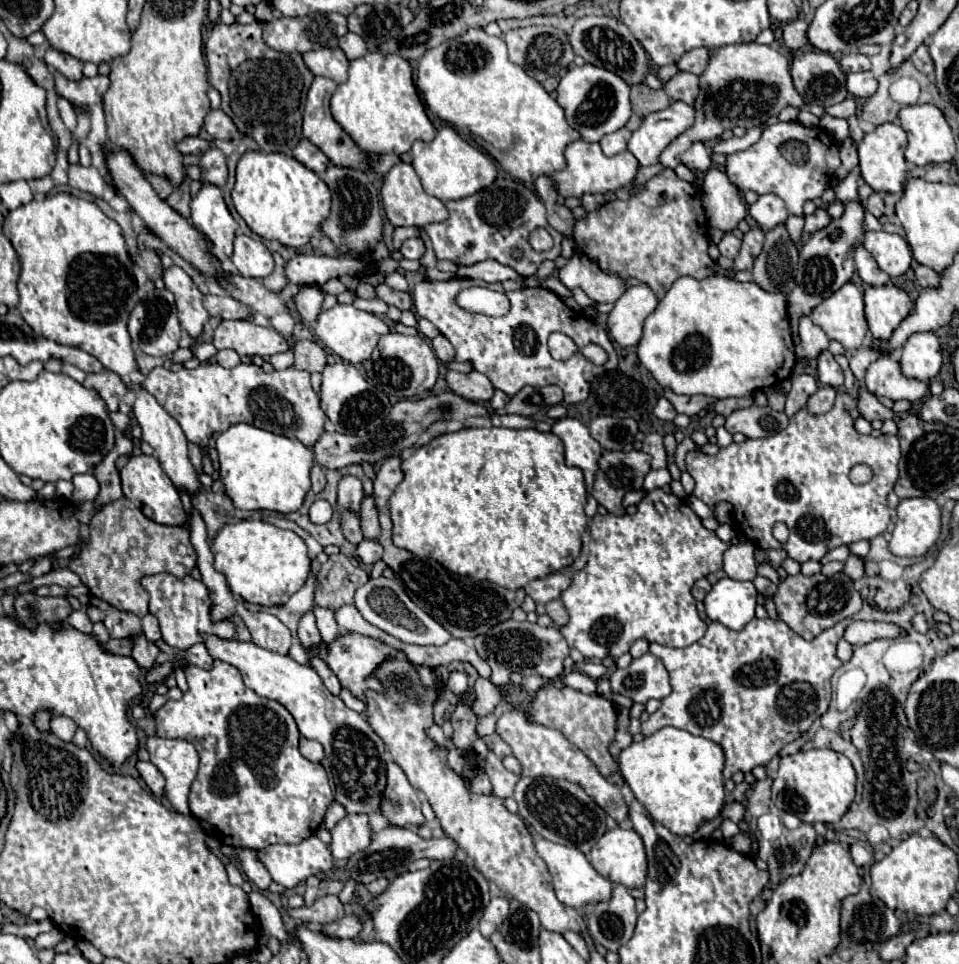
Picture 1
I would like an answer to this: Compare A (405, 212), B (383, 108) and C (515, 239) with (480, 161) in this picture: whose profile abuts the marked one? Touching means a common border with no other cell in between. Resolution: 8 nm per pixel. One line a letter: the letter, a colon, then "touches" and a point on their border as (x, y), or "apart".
A: touches (423, 187)
B: touches (424, 140)
C: touches (475, 193)

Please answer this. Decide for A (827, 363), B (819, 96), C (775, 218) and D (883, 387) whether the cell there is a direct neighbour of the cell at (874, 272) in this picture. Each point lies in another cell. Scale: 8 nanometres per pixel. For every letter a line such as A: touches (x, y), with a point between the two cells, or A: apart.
A: apart
B: apart
C: apart
D: apart

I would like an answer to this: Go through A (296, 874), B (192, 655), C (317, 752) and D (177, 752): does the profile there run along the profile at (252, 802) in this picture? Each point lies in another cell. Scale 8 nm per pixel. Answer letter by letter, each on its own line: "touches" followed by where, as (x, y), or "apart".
A: touches (286, 843)
B: touches (203, 668)
C: touches (304, 756)
D: touches (198, 763)

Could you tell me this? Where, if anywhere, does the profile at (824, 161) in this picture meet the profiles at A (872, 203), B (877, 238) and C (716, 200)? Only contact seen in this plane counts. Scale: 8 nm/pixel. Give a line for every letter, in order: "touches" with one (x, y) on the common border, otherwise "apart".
A: apart
B: apart
C: touches (731, 181)

